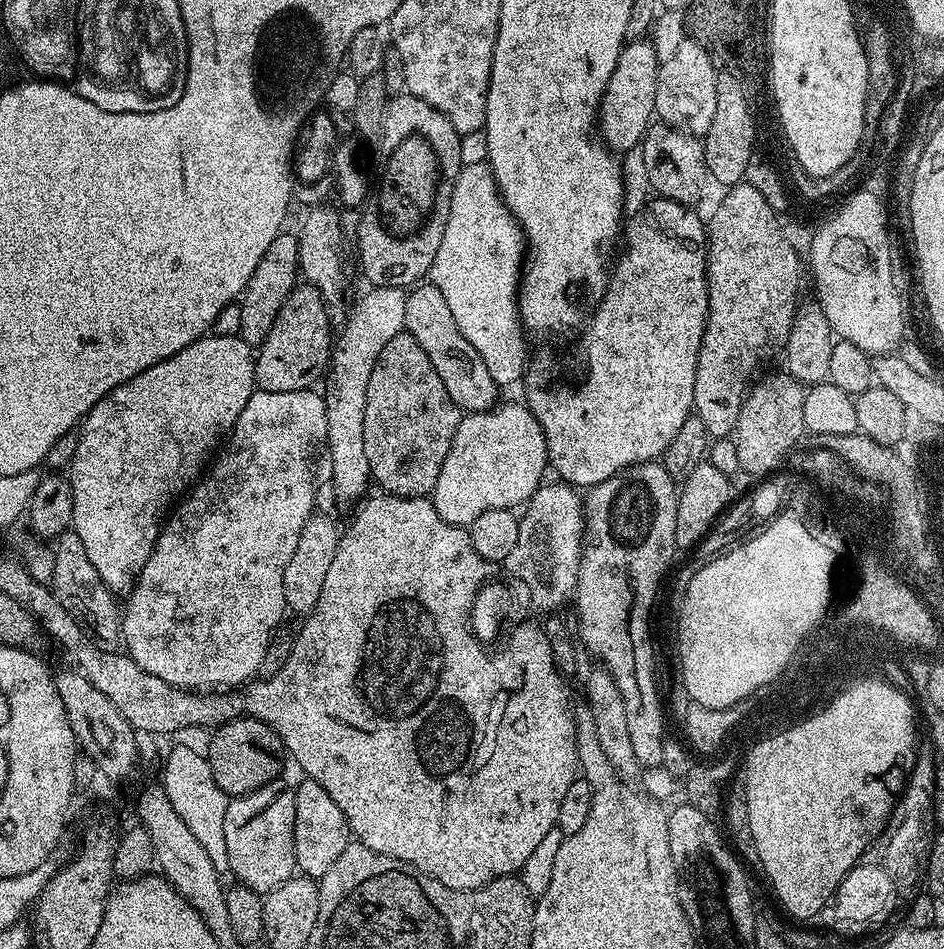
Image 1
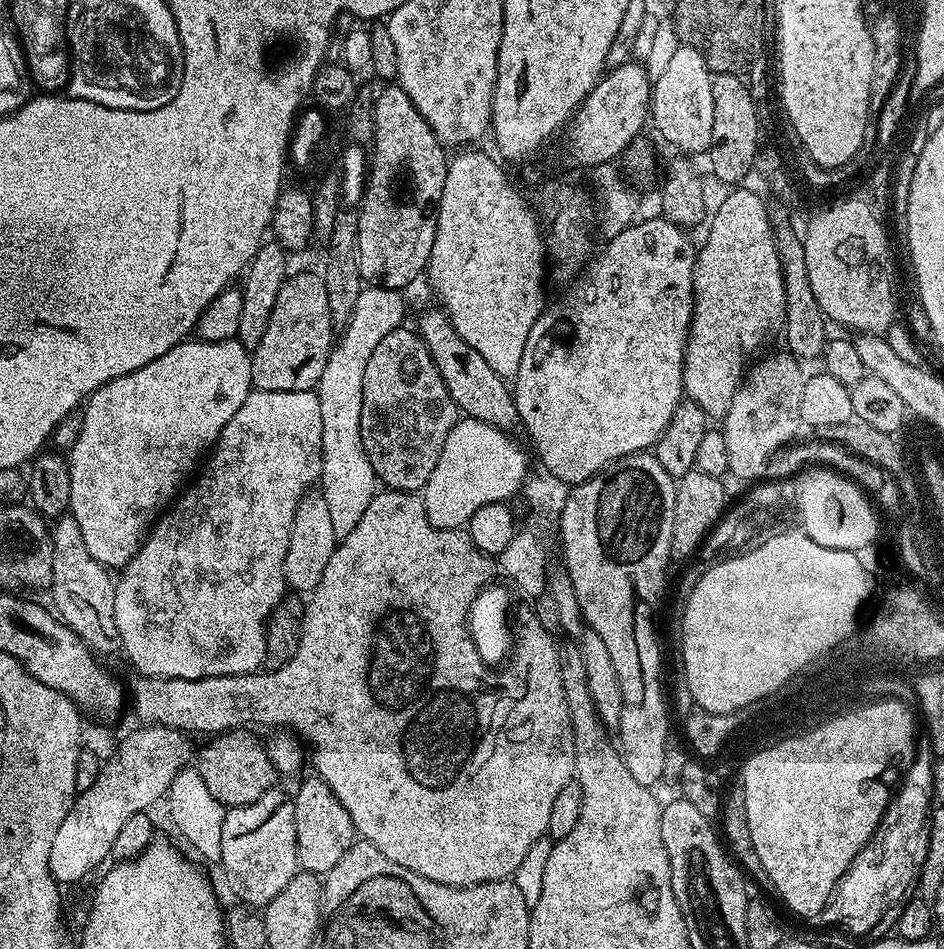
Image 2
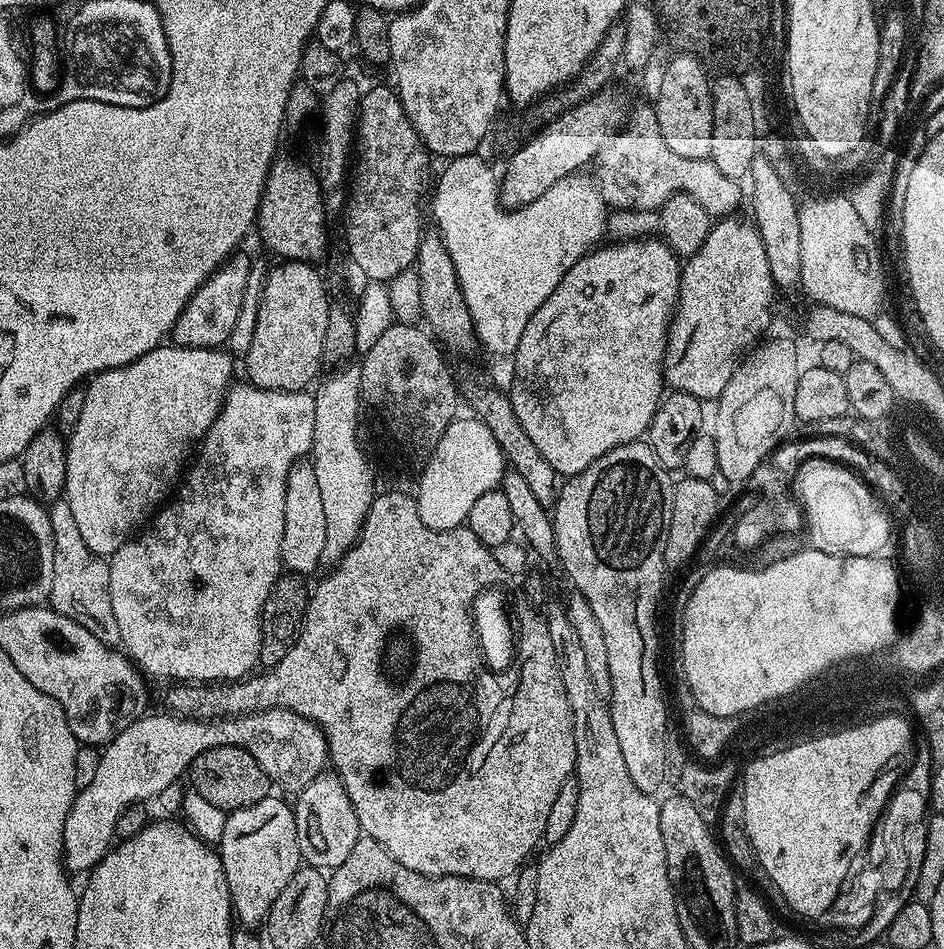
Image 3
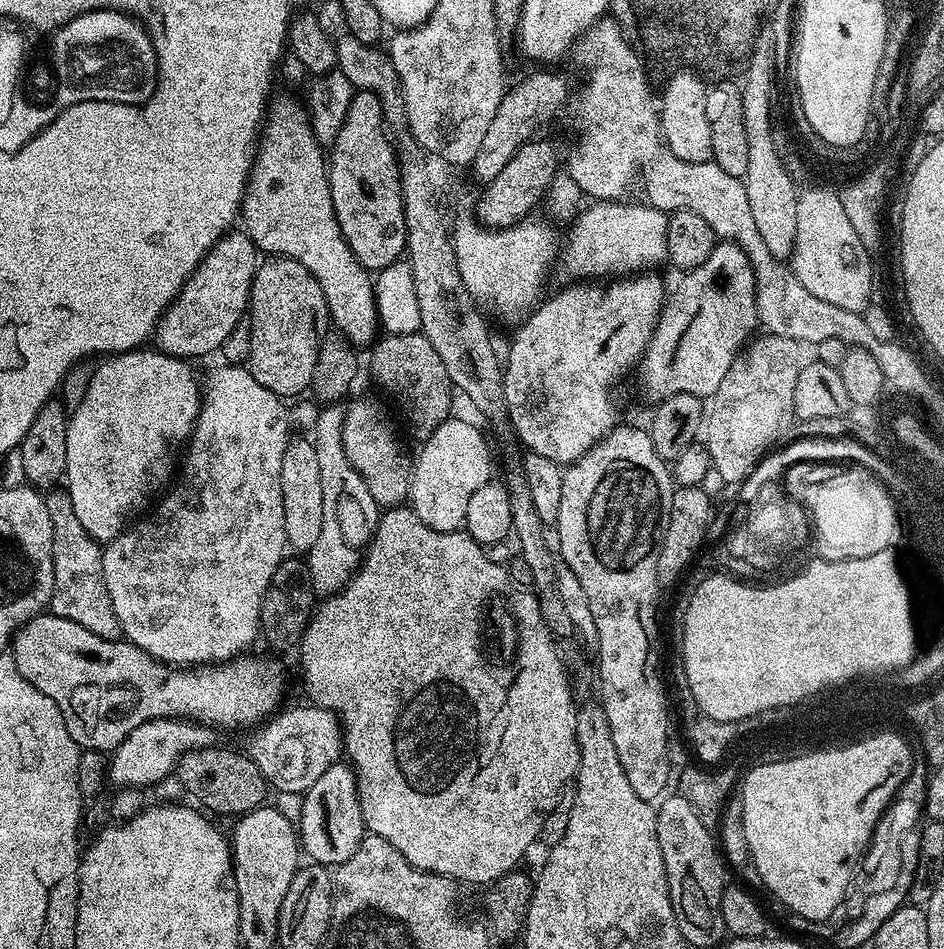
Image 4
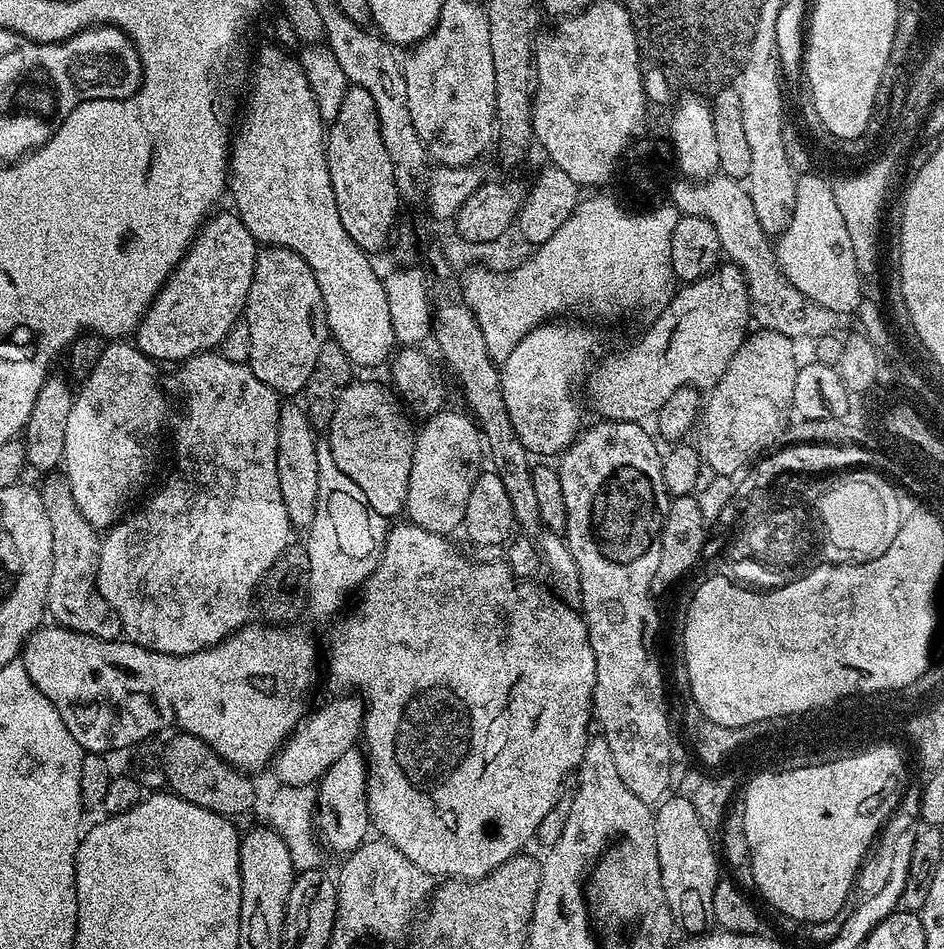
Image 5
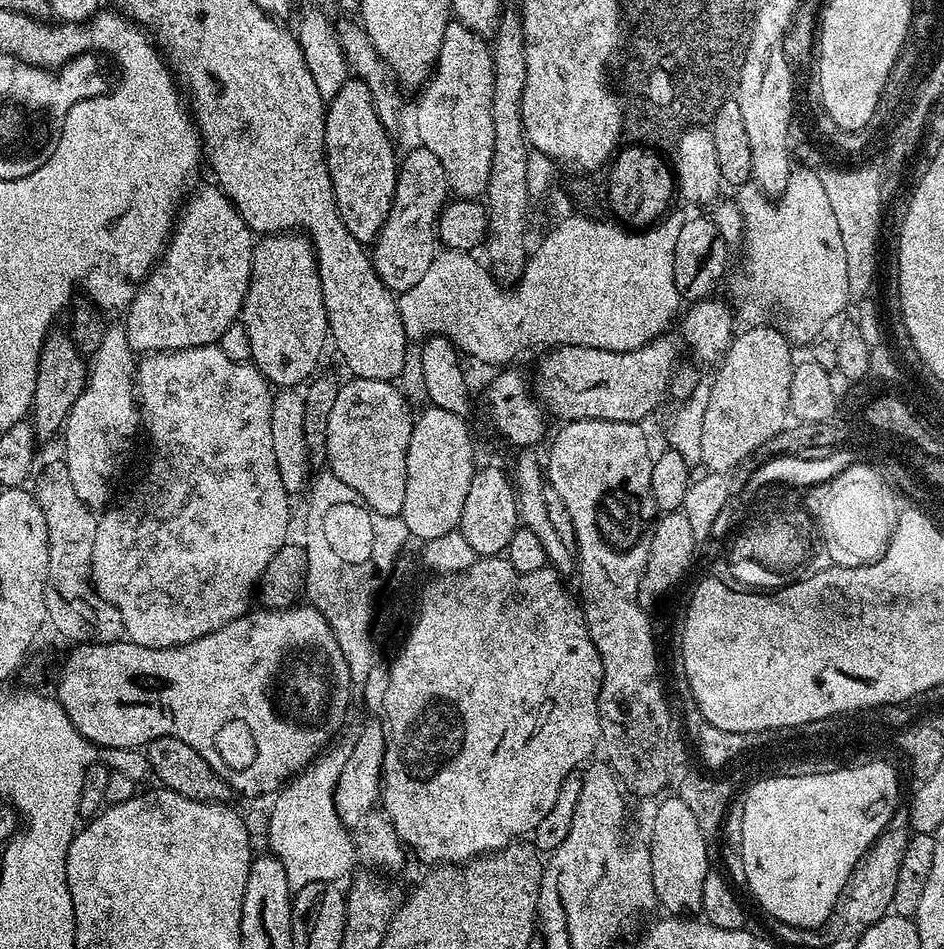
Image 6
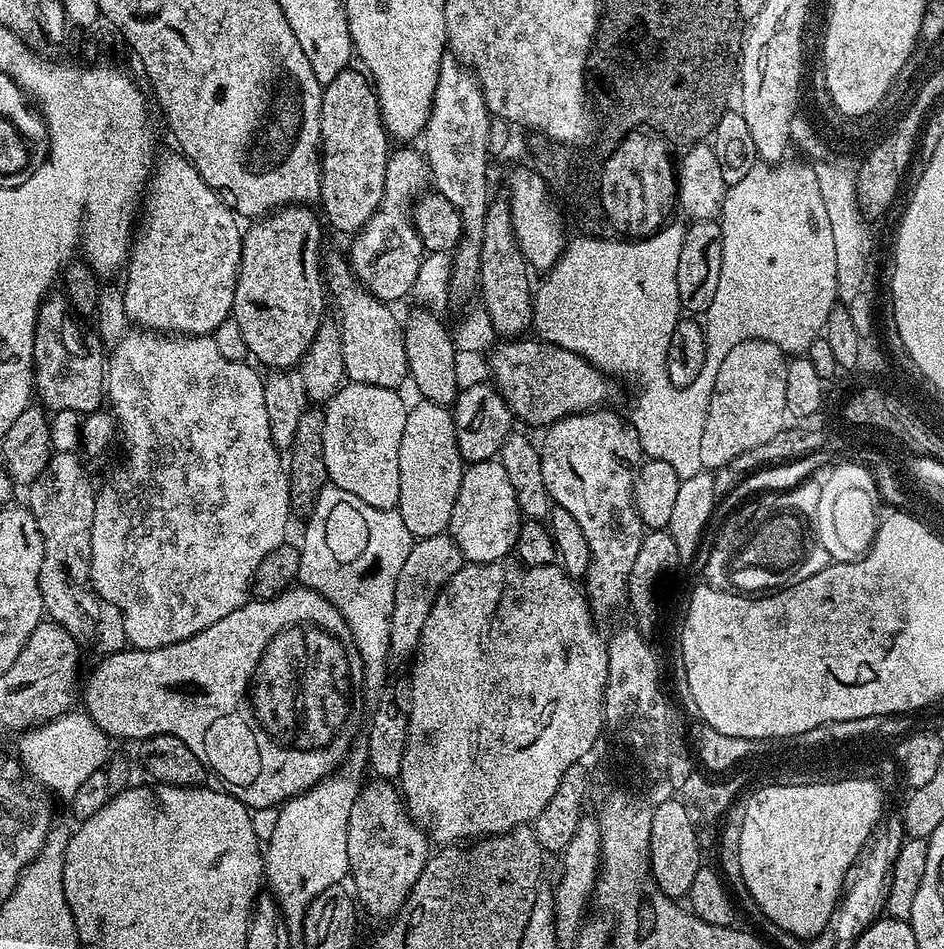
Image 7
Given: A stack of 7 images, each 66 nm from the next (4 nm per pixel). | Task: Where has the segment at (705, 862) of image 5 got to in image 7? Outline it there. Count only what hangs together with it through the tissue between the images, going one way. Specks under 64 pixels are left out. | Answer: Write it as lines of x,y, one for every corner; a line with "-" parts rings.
675,798
653,807
648,864
652,868
652,879
667,896
687,897
690,886
702,867
700,855
702,849
698,842
698,834
694,830
694,822
690,822
690,814
686,814
686,806
681,800

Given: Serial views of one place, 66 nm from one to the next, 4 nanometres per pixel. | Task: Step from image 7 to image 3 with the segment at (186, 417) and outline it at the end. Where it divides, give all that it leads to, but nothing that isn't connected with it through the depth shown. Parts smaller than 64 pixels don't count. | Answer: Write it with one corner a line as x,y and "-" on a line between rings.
251,382
243,383
233,383
229,388
228,395
224,398
224,404
220,407
218,418
214,418
210,430
200,441
198,451
187,469
186,479
179,485
178,491
175,493
175,496
177,495
176,501
174,501
174,496
171,503
161,507
151,517
150,523
143,531
133,535
132,539
123,544
108,560
110,606
114,606
114,618
118,621
120,644
132,663
148,678
161,676
162,679
168,680
167,682
235,682
249,675
255,669
252,667
257,667
260,664
260,643
262,642
260,611
262,606
266,606
266,598
270,598
270,590
274,586
274,582
282,575
280,551
282,550
282,534
286,526
286,478
296,462
305,459
311,453
314,442
314,402
316,397
308,390
275,392
265,388
257,388

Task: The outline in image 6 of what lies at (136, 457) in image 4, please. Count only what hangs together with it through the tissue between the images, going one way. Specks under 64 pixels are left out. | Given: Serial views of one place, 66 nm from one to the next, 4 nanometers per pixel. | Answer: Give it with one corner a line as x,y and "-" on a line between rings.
109,323
102,344
91,361
88,384
78,402
74,402
62,429
63,462
70,470
78,496
93,510
103,509
113,499
112,484
108,480
115,478
124,460
128,440
135,438
136,428
138,432
142,424
134,387
137,363
124,324

